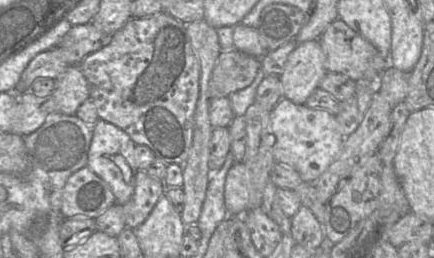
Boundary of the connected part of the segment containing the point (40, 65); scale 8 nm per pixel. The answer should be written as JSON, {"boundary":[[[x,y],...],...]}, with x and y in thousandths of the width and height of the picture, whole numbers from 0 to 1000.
{"boundary":[[[138,186],[88,209],[53,275],[37,360],[67,353],[85,302],[108,298],[129,310],[159,256]]]}

